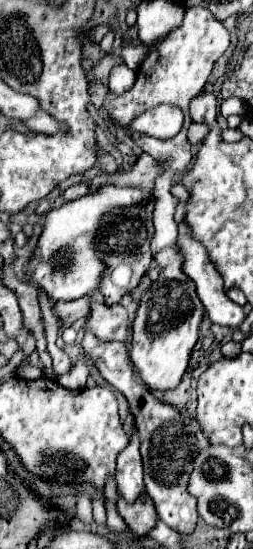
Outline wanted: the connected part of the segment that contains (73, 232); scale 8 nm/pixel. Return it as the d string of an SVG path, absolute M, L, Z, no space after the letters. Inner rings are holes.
M103 186L95 194L87 194L79 200L65 202L63 206L49 210L35 252L31 260L25 264L27 280L31 284L37 284L53 302L75 300L97 290L99 278L105 270L103 262L97 258L95 252L95 236L103 214L117 206L133 206L141 202L143 202L143 192L139 188Z

